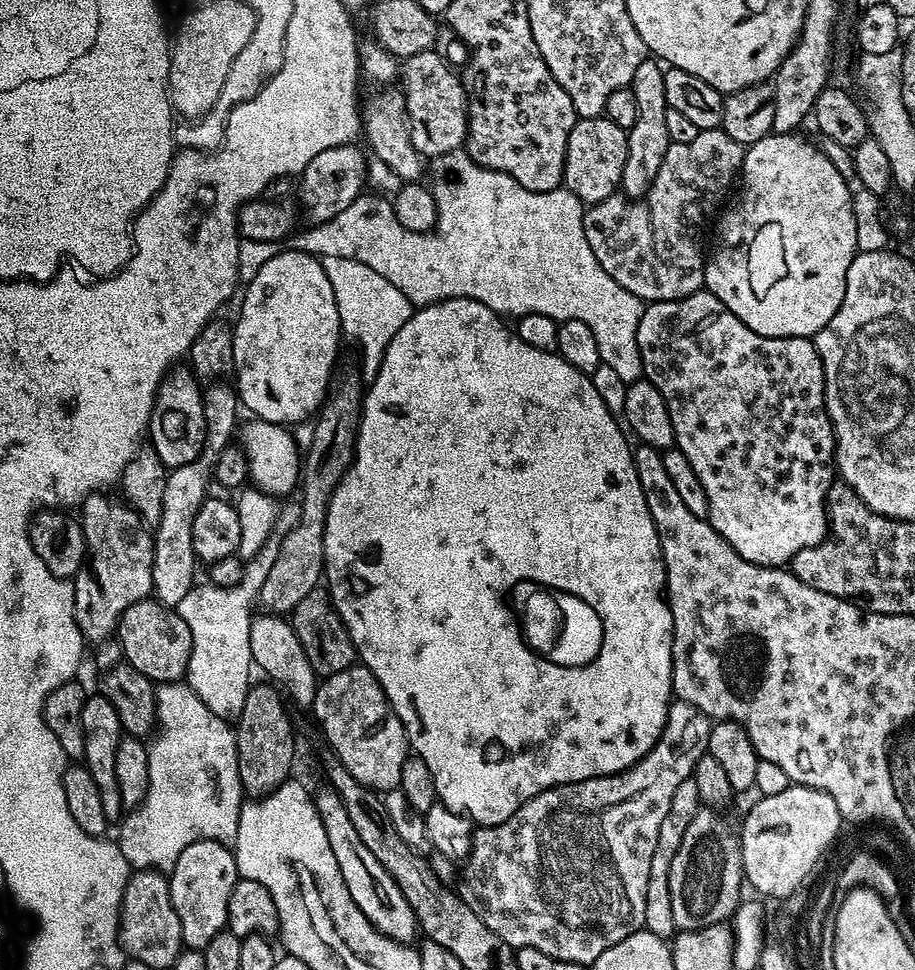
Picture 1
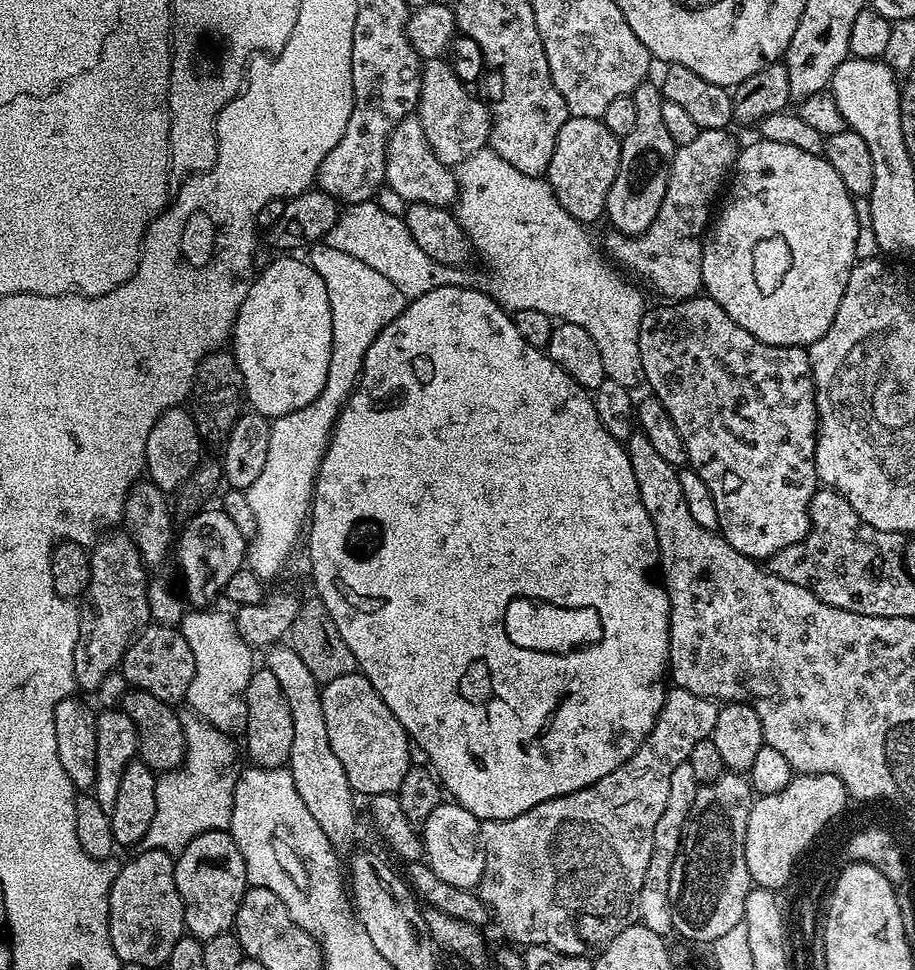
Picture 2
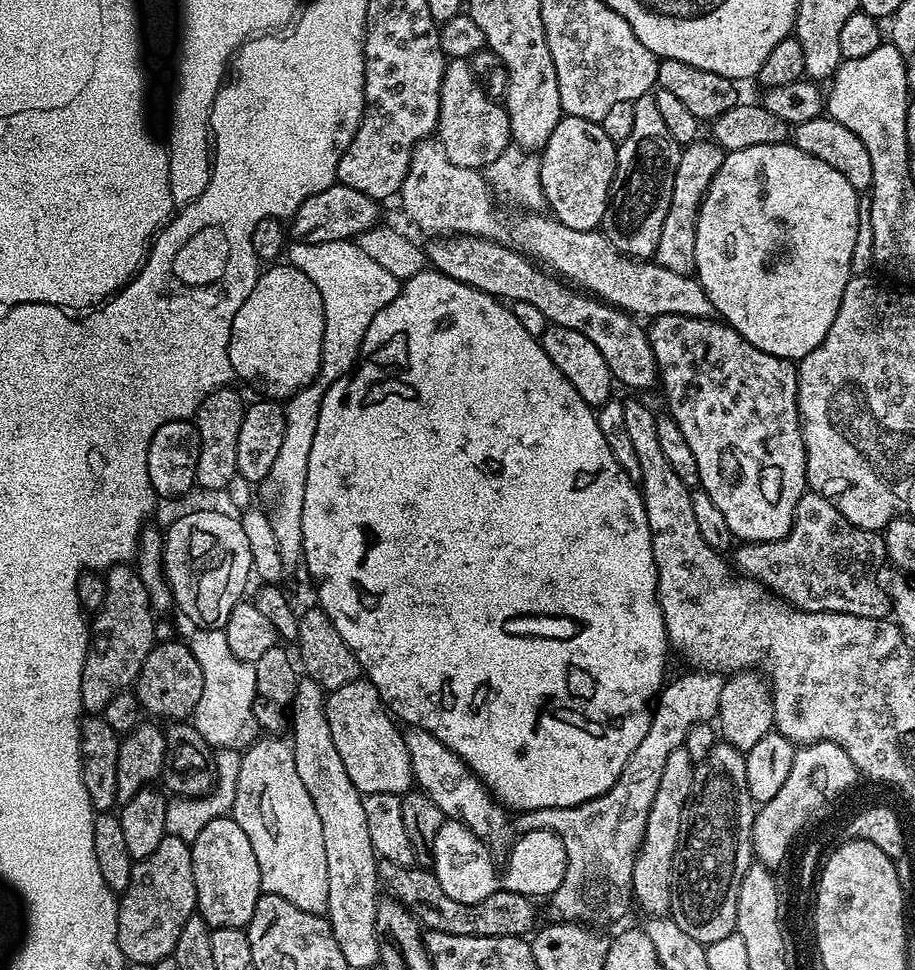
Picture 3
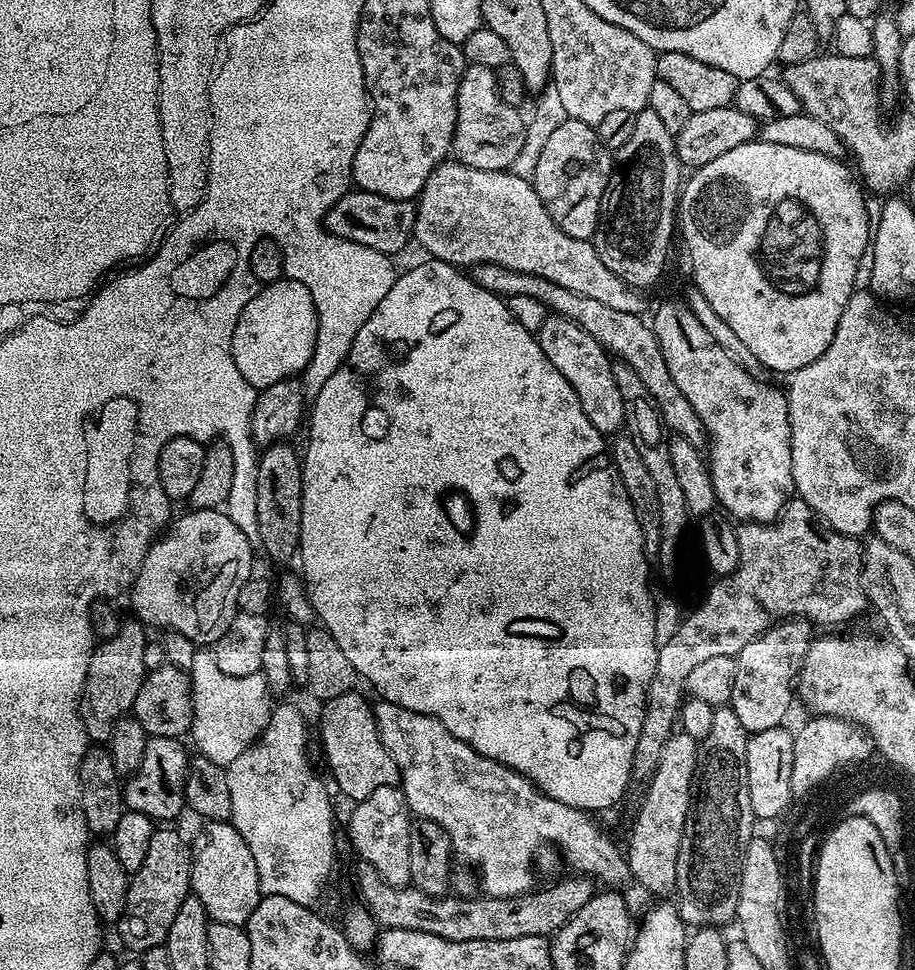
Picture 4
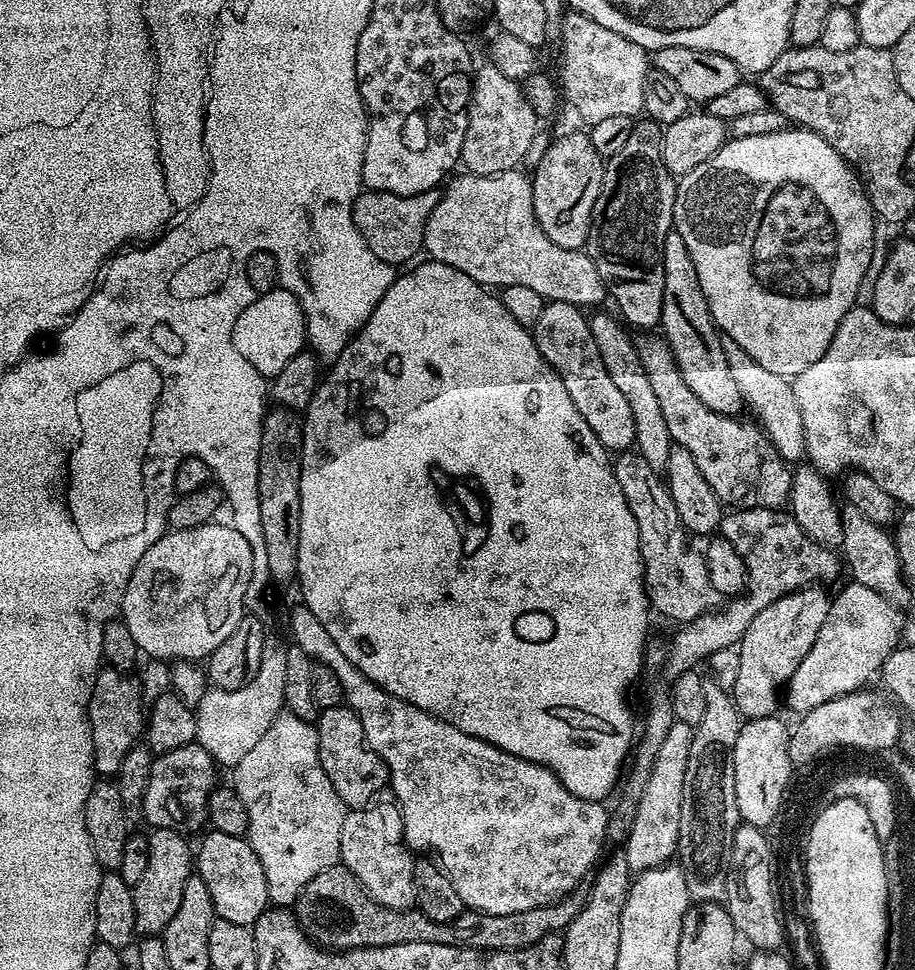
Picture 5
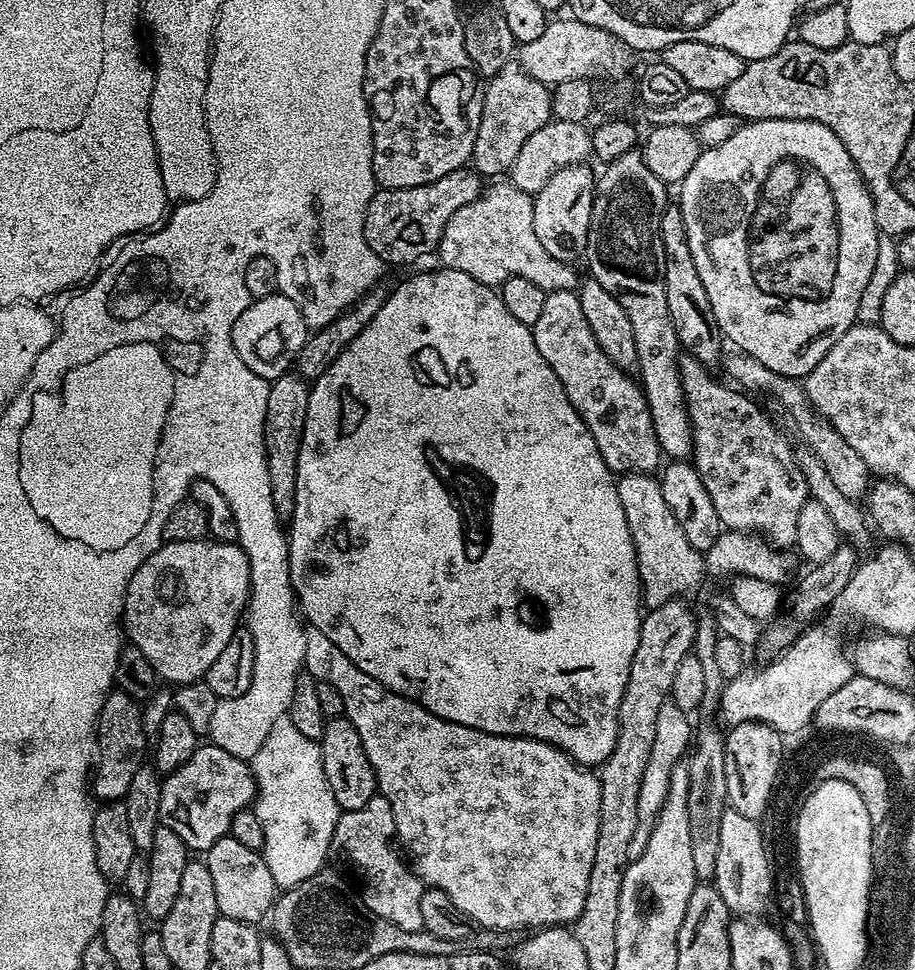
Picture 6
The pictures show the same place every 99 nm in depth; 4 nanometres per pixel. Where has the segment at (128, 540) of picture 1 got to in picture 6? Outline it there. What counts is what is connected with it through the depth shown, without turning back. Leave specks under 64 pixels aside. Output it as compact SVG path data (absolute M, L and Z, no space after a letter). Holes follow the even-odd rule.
M119 690L109 692L100 707L98 721L98 759L94 764L94 775L90 780L90 792L100 802L123 801L130 790L134 774L146 764L144 751L149 751L150 739L143 732L141 705L132 696Z

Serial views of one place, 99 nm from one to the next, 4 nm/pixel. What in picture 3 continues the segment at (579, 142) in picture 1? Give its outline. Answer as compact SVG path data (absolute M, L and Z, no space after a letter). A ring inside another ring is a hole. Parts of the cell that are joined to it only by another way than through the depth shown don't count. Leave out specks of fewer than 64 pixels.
M561 115L554 134L539 153L540 185L547 211L570 230L599 229L608 209L612 179L616 173L617 145L606 138L606 130L595 120Z

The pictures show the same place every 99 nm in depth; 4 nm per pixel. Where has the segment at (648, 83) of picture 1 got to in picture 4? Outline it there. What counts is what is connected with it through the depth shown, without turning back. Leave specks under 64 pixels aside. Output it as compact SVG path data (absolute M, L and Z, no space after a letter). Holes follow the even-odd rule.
M643 108L636 113L634 131L630 133L626 146L615 149L612 177L602 198L600 221L591 238L592 245L598 250L598 258L606 265L606 270L614 270L624 284L637 290L645 290L660 280L664 263L668 260L668 247L674 240L674 229L678 224L678 197L682 187L682 165L676 153L676 137L658 119L654 110Z

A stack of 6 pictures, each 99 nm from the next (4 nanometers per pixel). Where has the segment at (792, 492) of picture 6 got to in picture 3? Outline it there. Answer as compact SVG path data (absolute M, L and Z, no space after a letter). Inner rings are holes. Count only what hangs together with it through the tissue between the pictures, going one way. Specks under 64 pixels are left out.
M462 235L437 237L428 243L430 244L428 248L426 246L426 256L435 271L444 273L455 281L474 286L474 290L482 290L501 302L530 302L533 306L538 306L542 314L546 314L549 324L570 326L570 330L586 334L586 338L590 338L590 342L598 346L602 358L606 358L612 379L617 385L625 384L628 388L657 387L660 371L645 325L639 319L592 294L569 286L563 279L551 273L546 274L545 269L521 251L494 240Z

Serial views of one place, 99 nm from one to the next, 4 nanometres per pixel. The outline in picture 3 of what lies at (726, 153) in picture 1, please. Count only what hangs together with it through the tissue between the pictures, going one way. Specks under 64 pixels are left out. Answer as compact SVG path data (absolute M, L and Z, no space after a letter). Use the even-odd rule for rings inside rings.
M697 138L680 153L678 170L674 174L672 205L666 214L666 222L662 226L662 238L658 238L654 257L655 263L666 266L666 270L674 270L674 274L691 276L696 271L694 234L700 213L700 203L708 192L714 174L718 174L718 166L722 166L725 155L724 149L708 138Z

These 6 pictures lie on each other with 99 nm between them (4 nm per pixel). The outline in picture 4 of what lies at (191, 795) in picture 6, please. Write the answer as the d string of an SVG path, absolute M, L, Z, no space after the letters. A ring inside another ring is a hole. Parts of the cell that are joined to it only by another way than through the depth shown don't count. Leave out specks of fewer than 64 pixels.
M153 736L146 740L141 766L123 785L127 811L146 814L154 822L172 822L180 811L185 811L184 785L188 779L190 752L180 743L174 736Z

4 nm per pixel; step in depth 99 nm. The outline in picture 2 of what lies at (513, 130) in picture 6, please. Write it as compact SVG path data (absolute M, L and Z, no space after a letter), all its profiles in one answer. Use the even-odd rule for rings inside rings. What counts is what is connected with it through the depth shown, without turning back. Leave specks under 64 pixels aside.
M447 59L423 61L418 118L422 122L426 140L430 142L434 154L443 164L461 164L467 156L482 150L488 144L488 135L492 129L492 113L489 105L483 104L472 91L469 85L461 82L458 74L454 74Z

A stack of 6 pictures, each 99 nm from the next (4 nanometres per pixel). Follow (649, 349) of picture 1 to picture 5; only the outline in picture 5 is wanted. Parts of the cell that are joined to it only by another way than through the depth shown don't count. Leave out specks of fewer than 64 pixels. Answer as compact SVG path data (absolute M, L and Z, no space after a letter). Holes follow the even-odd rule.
M675 230L666 234L664 243L664 297L659 327L678 362L678 370L682 370L682 378L686 378L686 386L690 386L690 390L710 406L710 410L736 416L742 408L742 401L738 385L734 378L730 378L730 366L720 345L721 333L712 322L706 294L702 294L702 286L694 270L694 258L690 258L690 250L686 250L682 234Z

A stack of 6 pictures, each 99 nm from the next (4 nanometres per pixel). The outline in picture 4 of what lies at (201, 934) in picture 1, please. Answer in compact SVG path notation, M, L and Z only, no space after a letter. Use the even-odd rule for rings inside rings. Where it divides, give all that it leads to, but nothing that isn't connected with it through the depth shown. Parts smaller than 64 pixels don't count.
M208 822L204 829L191 841L192 849L192 887L191 895L202 902L209 921L230 922L247 925L254 906L261 898L258 882L258 866L254 866L254 854L246 846L246 838L238 834L231 822Z

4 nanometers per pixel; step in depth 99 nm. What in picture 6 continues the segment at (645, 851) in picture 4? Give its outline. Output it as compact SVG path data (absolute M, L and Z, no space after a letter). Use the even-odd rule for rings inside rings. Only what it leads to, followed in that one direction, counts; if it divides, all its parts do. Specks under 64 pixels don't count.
M665 702L658 710L658 731L654 733L654 747L650 749L650 762L646 762L646 774L642 777L642 790L638 790L638 826L634 826L634 838L628 851L629 861L636 860L650 842L658 814L666 802L670 790L670 774L681 763L684 751L689 751L694 740L694 728L689 713L682 711L677 704Z

